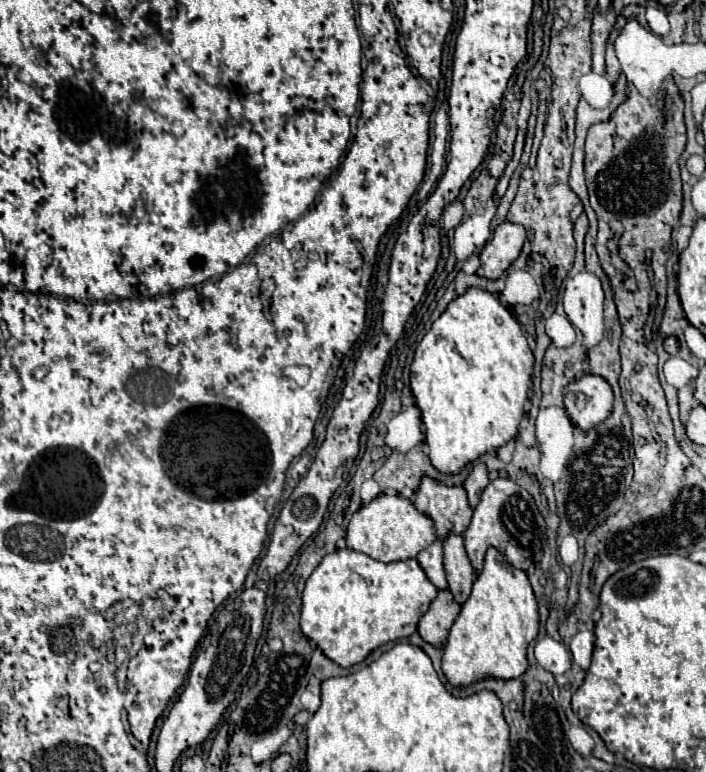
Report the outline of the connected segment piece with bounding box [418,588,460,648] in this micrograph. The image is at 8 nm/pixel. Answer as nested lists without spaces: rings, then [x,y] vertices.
[[[448,588],[438,590],[438,596],[430,604],[428,612],[420,618],[420,624],[418,624],[420,636],[428,644],[444,648],[452,622],[456,620],[458,614],[460,614],[460,604],[454,600],[452,592]]]

